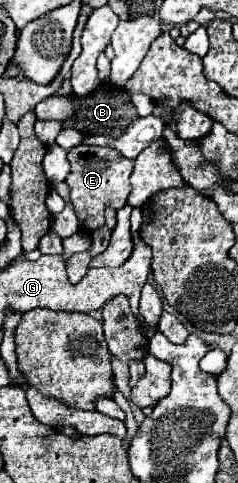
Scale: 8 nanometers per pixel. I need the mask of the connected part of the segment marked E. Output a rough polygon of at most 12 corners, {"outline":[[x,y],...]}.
{"outline":[[71,148],[65,182],[79,230],[105,224],[131,192],[133,160],[115,148]]}

